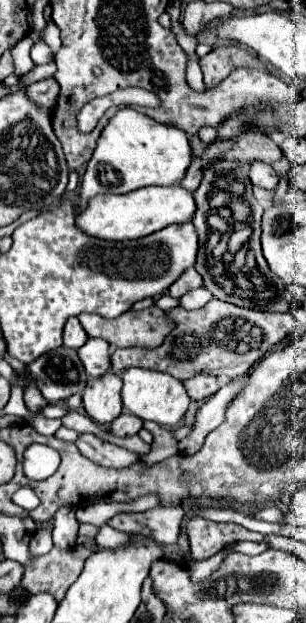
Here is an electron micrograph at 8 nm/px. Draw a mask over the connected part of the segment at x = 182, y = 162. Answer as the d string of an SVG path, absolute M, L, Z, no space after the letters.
M121 108L103 128L97 148L85 168L77 210L83 212L89 200L99 194L125 194L143 186L169 186L183 180L187 166L191 164L191 148L185 132L155 122L153 118L133 110Z

